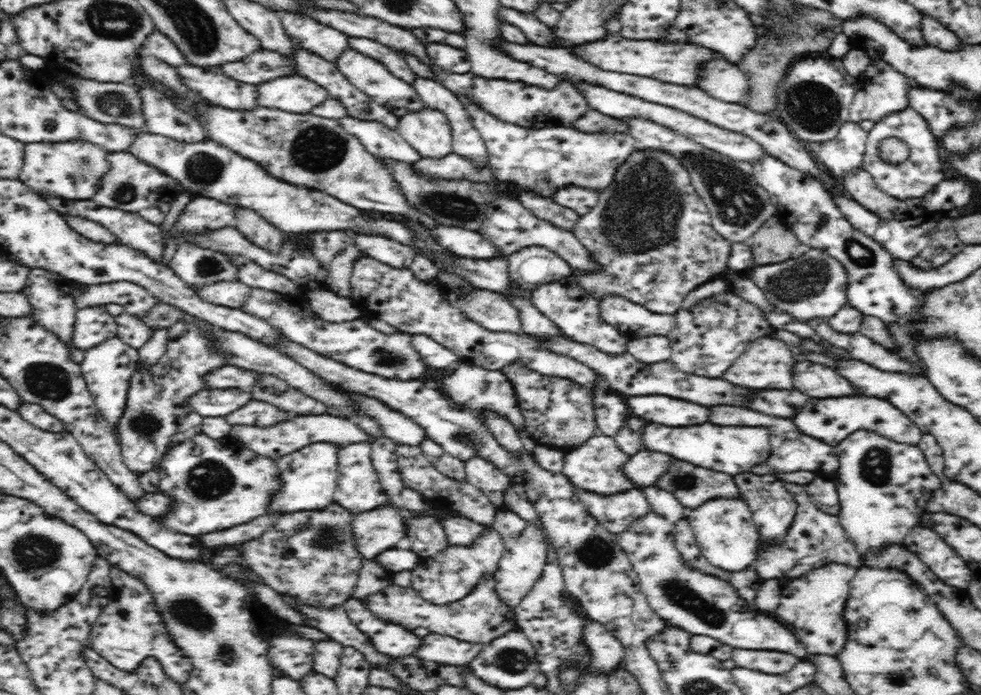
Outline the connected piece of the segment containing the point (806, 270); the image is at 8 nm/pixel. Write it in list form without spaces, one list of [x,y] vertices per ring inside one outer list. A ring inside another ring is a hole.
[[[817,248],[784,262],[757,265],[747,272],[750,280],[754,281],[770,304],[800,322],[807,323],[812,318],[830,318],[848,304],[848,277],[843,264],[832,254],[826,254]]]

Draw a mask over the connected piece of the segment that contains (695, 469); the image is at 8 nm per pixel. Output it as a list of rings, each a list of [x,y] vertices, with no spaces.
[[[674,460],[674,464],[668,468],[668,474],[658,477],[654,485],[672,492],[686,508],[698,508],[706,500],[718,496],[740,496],[732,476],[706,470],[684,460]]]

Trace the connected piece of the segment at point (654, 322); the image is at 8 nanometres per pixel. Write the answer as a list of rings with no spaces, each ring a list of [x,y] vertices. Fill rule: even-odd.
[[[604,296],[599,301],[601,318],[628,339],[643,336],[667,336],[675,328],[676,317],[656,314],[624,296]]]

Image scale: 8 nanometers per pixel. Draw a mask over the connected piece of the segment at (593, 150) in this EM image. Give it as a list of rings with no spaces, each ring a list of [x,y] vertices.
[[[458,95],[464,104],[464,111],[470,117],[472,125],[478,129],[484,139],[488,157],[488,166],[496,182],[514,183],[519,189],[534,192],[543,197],[551,197],[559,189],[565,187],[580,187],[590,189],[590,191],[604,191],[613,182],[614,174],[624,160],[636,152],[638,148],[635,138],[630,133],[592,133],[586,134],[576,130],[574,127],[552,127],[529,129],[518,126],[518,124],[507,124],[499,120],[496,116],[492,117],[488,112],[475,104],[466,96]]]

